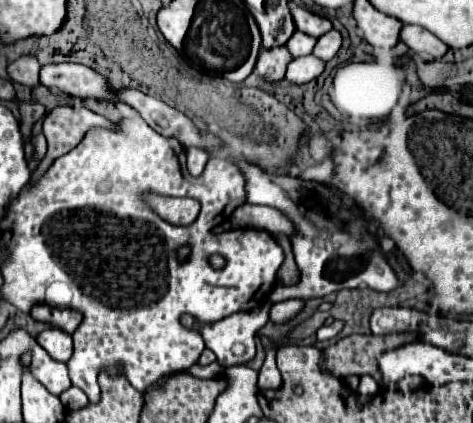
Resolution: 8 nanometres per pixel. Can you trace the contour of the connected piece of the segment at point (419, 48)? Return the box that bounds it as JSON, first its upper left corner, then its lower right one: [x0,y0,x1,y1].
[400,26,448,58]

